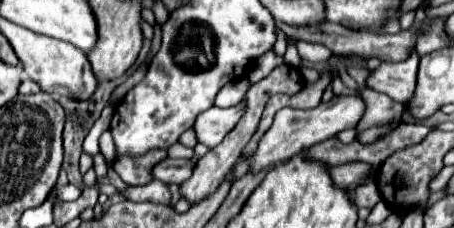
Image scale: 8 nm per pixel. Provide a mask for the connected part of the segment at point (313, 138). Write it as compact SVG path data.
M339 95L339 97L333 97L329 103L321 103L319 107L309 109L309 111L291 109L291 107L281 109L275 115L271 129L263 135L259 149L247 159L251 163L251 173L257 173L257 171L269 167L271 163L291 159L291 157L299 155L301 151L313 147L315 143L325 141L345 129L355 129L357 123L361 121L363 113L365 113L365 101L359 95Z

